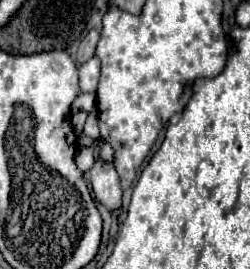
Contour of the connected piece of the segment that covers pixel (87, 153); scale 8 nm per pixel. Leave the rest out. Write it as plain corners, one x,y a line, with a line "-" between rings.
79,148
79,152
77,152
77,168
81,172
89,172
91,166
93,166
93,162
95,162
93,152
89,148

